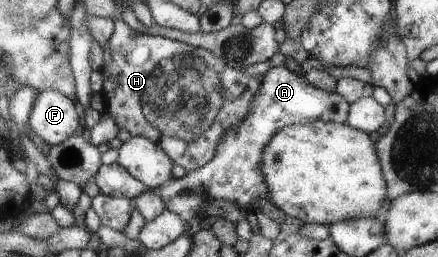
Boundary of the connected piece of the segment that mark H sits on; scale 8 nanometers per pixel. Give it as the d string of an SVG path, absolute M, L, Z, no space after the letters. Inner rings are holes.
M116 18L113 21L114 34L112 34L112 38L108 40L108 44L102 46L104 65L100 71L103 76L103 88L100 92L105 99L106 112L114 116L114 120L116 120L116 124L118 124L121 130L127 130L132 137L144 136L148 138L148 140L152 140L158 148L161 148L168 154L170 160L172 160L174 164L182 166L187 172L202 168L202 166L208 164L208 162L212 160L213 156L216 156L216 146L220 144L220 140L224 138L224 132L228 132L230 128L240 126L240 124L246 120L248 112L250 112L250 106L252 106L252 100L254 100L256 92L260 90L258 78L248 76L248 74L240 72L240 69L228 66L228 63L223 58L214 56L212 52L204 50L204 48L194 47L192 44L165 38L165 36L139 34L122 21L122 18Z

